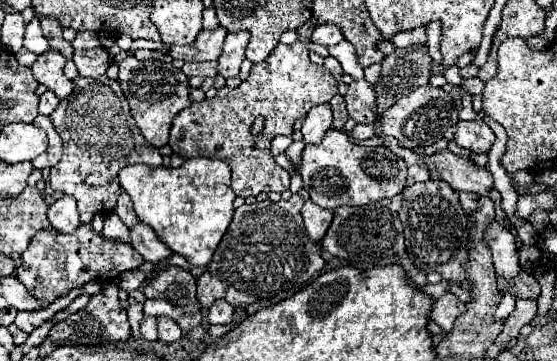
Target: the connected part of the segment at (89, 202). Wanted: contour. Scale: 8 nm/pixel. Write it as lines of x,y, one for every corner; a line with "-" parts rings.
77,77
73,79
73,85
73,93
61,99
55,113
51,113
53,127
63,139
63,157
51,169
49,181
53,191
75,197
81,223
91,223
97,213
111,213
115,209
117,193
121,191
117,173
125,165
145,163
149,167
161,167
163,159
159,159
159,149
151,147
145,137
141,137
117,81
107,77

